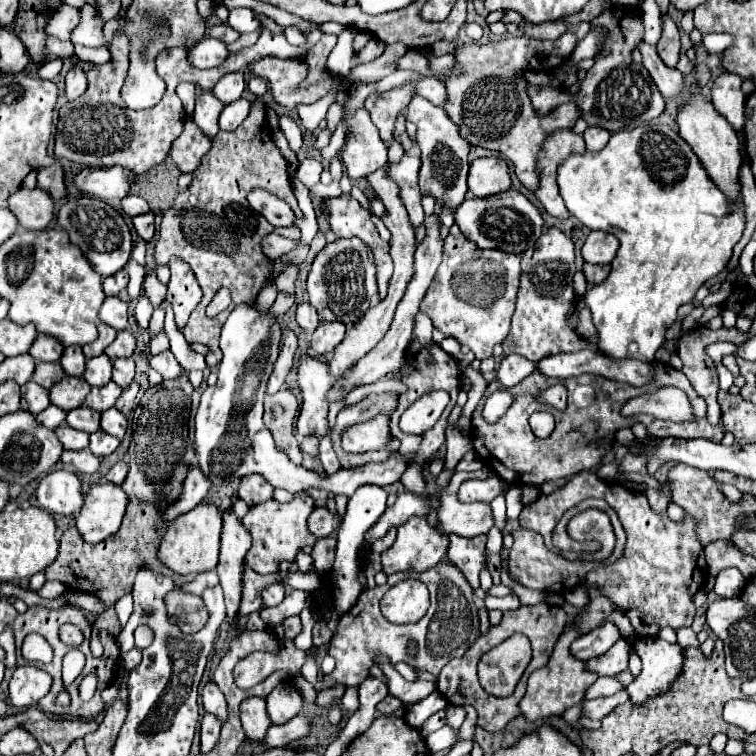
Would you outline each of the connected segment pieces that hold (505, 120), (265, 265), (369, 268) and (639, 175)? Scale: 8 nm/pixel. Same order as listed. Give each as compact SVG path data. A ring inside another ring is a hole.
M567 31L557 41L509 37L489 45L463 43L455 51L457 65L465 65L465 73L461 73L461 77L449 77L445 85L449 93L449 105L445 105L447 115L471 145L481 145L485 149L503 153L515 165L519 181L529 191L537 191L539 187L537 159L545 137L553 135L559 129L571 129L577 121L577 107L559 105L549 117L537 117L525 93L527 81L523 77L523 71L547 69L549 63L561 63L563 57L571 55L575 43L575 35Z
M253 99L253 109L249 119L241 123L239 129L227 133L219 131L213 137L213 147L203 155L201 165L193 173L193 183L181 191L175 199L171 211L165 211L163 223L159 227L159 239L155 243L155 263L167 265L171 257L179 257L189 263L201 289L203 301L191 313L183 335L189 343L205 343L211 349L207 355L207 365L215 367L221 361L219 331L225 319L237 305L253 301L259 291L273 279L277 279L287 265L301 265L309 253L309 247L299 245L297 249L285 253L277 261L271 261L261 251L261 239L269 233L279 233L287 239L299 239L299 229L295 225L279 229L273 227L263 215L257 215L247 203L247 193L251 189L265 189L291 205L295 217L301 217L297 199L291 189L291 179L287 173L287 161L275 147L271 139L271 129L265 121L265 103ZM219 287L231 289L231 304L215 319L205 315L207 303L213 299Z
M357 237L337 239L327 243L315 257L311 273L307 277L309 303L317 309L321 321L355 323L365 309L369 309L371 297L377 293L375 263L371 249Z
M645 123L633 131L615 133L607 147L597 153L575 153L559 165L557 183L565 207L573 217L589 229L603 229L619 239L607 281L585 293L585 303L597 327L599 349L613 359L633 356L641 361L653 361L655 351L665 341L667 327L677 319L677 309L691 303L697 289L729 263L733 247L745 229L743 197L739 195L731 205L683 137L661 123Z

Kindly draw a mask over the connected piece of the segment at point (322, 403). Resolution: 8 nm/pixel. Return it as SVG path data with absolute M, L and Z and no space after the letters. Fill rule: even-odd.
M305 355L297 367L297 383L303 395L301 413L297 419L297 433L301 437L315 435L319 439L327 433L327 401L325 393L333 387L337 377L329 377L327 365L315 355Z

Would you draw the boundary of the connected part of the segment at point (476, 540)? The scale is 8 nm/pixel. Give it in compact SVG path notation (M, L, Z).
M449 535L449 559L461 569L473 589L479 587L479 571L483 567L483 551L485 551L487 535L481 537L459 537Z

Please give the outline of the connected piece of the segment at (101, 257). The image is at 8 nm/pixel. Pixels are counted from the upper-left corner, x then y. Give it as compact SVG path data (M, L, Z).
M75 197L59 209L57 223L61 229L65 229L69 233L73 243L81 247L83 255L87 257L91 267L101 277L113 275L127 265L127 261L131 257L131 249L133 249L131 231L129 231L125 219L105 201L95 199L95 197Z

